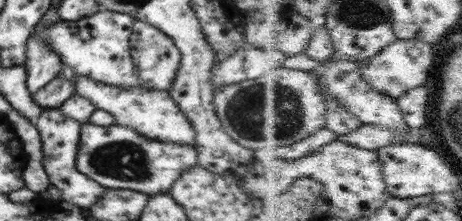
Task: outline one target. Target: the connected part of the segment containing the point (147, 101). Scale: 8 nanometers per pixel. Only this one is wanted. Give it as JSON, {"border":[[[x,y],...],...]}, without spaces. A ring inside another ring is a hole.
{"border":[[[63,68],[54,78],[68,78],[74,82],[74,94],[86,97],[100,109],[115,118],[115,124],[135,130],[139,135],[146,136],[153,141],[176,143],[195,149],[196,133],[180,111],[179,106],[169,96],[169,90],[160,89],[122,89],[100,81],[94,81],[90,77],[76,75],[67,68]]]}

